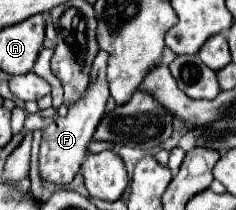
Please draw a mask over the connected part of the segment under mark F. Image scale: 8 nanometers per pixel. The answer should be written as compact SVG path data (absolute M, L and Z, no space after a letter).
M99 50L93 60L93 68L91 68L91 84L83 92L81 100L75 100L75 104L69 106L67 116L57 116L43 132L41 152L39 152L39 174L47 182L57 182L57 184L71 182L85 160L87 144L91 142L91 136L105 112L105 102L109 98L109 86L107 86L107 78L105 78L107 60L109 60L109 54Z

